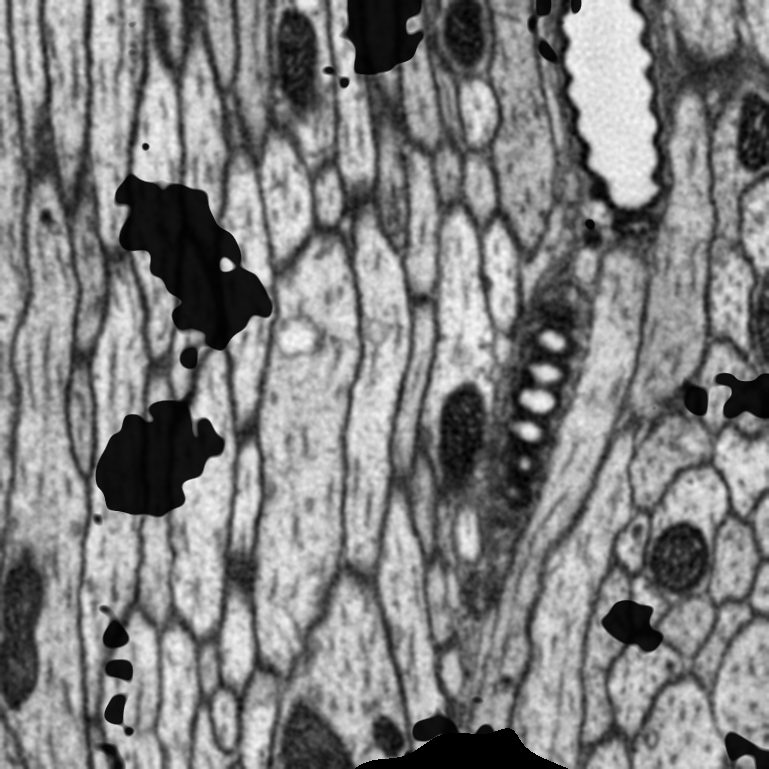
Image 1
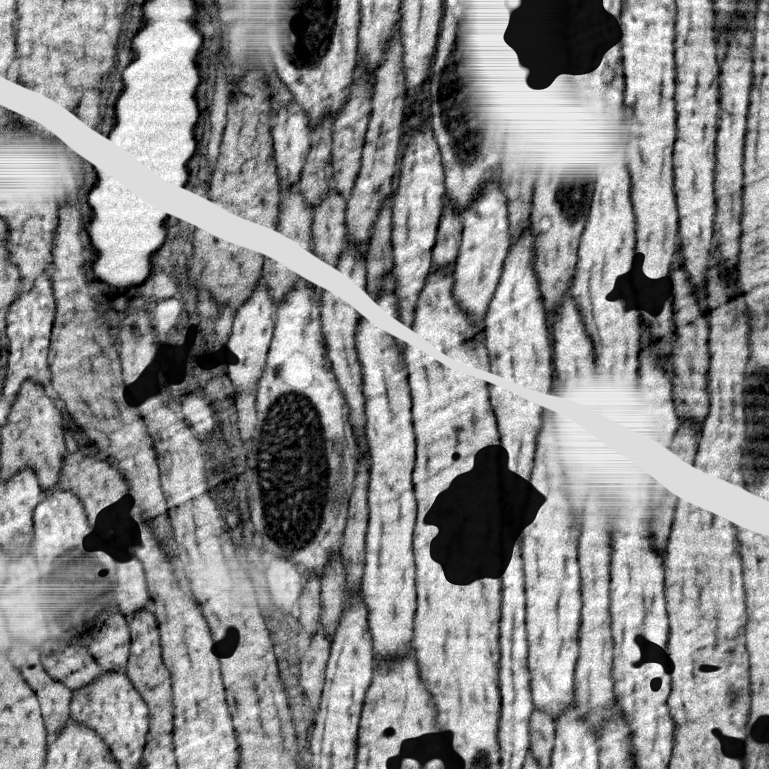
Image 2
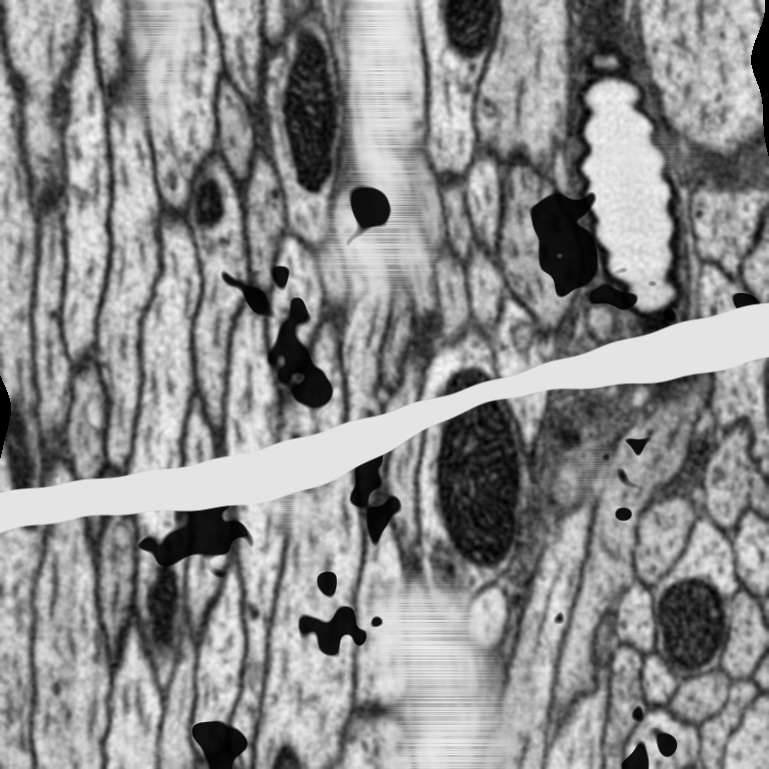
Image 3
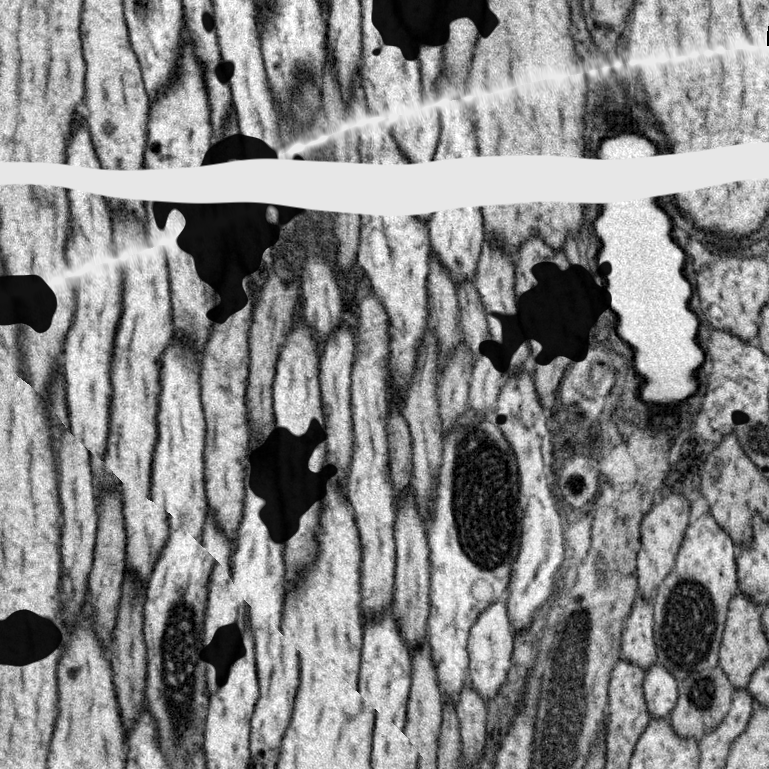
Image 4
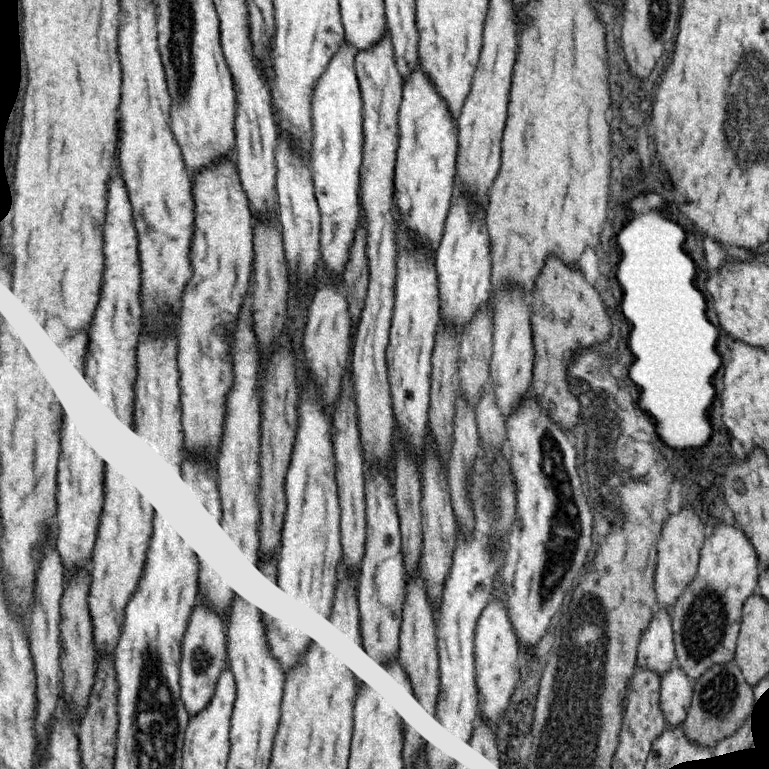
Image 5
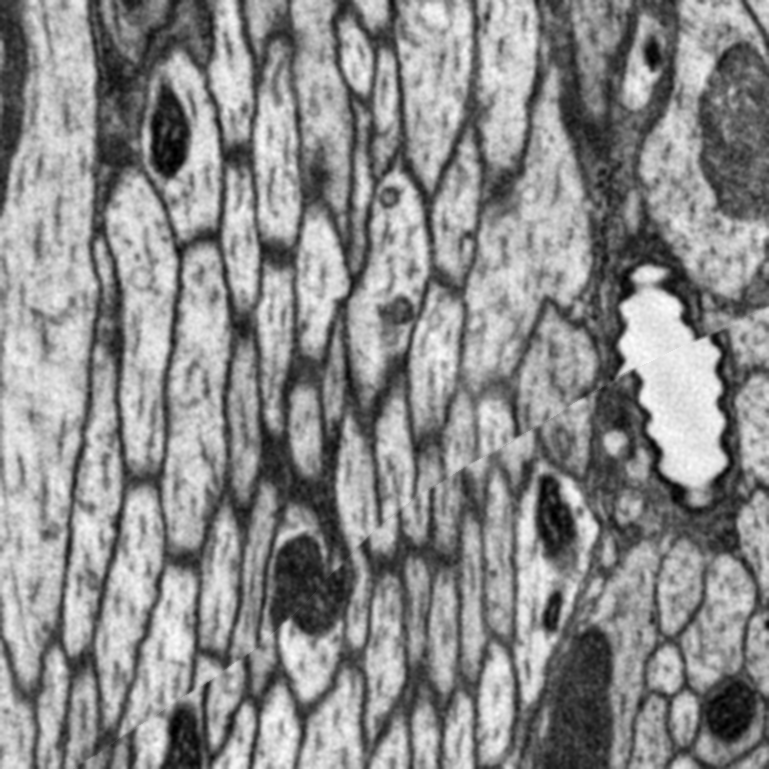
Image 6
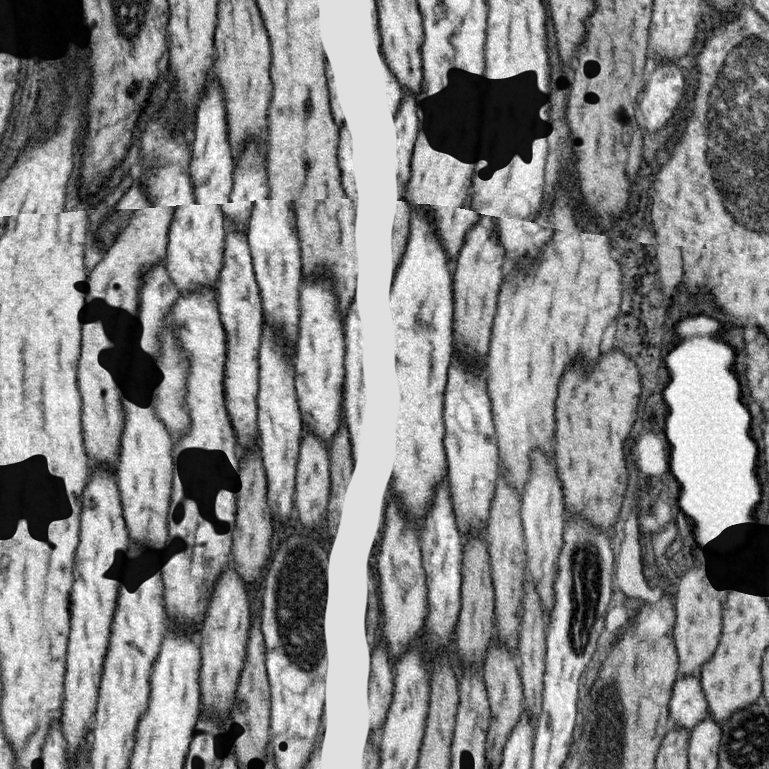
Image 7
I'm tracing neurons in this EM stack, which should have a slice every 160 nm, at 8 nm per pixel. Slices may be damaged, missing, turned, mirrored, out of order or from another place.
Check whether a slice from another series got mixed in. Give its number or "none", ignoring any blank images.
none

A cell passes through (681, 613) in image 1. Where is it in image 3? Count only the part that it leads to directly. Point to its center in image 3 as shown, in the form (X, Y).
(702, 697)

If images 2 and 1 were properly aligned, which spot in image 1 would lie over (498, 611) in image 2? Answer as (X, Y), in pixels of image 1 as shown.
(262, 595)

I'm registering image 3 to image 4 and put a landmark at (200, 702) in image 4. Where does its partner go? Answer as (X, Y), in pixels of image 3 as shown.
(187, 706)

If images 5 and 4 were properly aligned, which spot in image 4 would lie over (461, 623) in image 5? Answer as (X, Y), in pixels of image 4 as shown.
(456, 647)

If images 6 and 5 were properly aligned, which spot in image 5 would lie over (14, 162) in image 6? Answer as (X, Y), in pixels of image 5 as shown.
(35, 144)

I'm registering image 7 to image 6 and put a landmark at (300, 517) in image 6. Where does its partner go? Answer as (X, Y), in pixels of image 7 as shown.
(305, 511)

